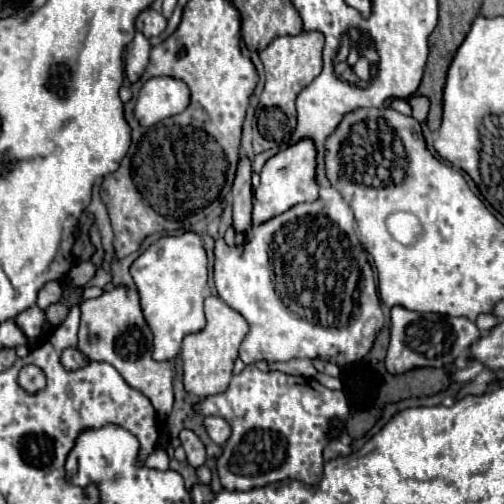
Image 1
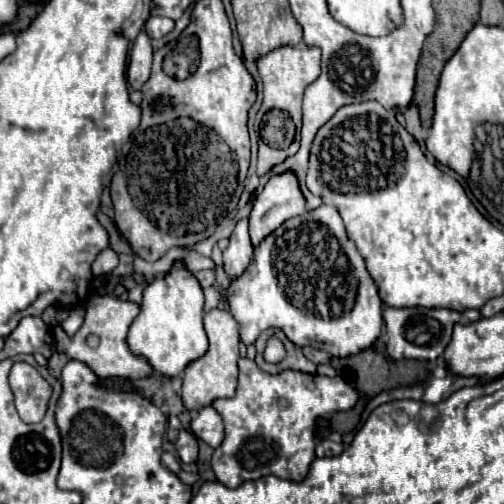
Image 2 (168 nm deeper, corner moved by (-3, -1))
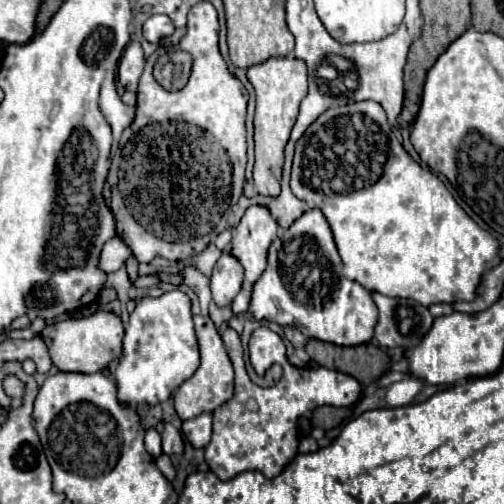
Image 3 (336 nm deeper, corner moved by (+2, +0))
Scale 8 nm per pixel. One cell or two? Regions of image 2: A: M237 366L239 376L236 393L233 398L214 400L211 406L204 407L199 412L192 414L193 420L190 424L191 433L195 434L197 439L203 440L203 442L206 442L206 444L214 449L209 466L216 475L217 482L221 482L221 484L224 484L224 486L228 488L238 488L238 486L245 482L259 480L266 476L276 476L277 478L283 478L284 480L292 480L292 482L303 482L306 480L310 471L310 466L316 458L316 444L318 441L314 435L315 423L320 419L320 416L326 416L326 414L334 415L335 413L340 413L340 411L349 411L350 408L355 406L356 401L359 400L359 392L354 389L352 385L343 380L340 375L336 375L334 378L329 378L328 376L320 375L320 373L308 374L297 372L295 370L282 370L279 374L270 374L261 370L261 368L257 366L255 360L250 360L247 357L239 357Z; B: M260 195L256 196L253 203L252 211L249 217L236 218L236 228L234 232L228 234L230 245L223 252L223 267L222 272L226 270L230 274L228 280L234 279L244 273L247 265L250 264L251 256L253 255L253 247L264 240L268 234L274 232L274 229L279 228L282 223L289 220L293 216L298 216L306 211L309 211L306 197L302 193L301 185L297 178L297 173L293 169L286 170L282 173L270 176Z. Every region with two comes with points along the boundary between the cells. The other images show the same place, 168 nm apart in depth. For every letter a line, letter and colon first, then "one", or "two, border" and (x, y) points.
A: two, border (210, 407), (221, 417), (224, 428), (224, 437), (215, 449)
B: two, border (249, 217), (248, 230), (253, 246)

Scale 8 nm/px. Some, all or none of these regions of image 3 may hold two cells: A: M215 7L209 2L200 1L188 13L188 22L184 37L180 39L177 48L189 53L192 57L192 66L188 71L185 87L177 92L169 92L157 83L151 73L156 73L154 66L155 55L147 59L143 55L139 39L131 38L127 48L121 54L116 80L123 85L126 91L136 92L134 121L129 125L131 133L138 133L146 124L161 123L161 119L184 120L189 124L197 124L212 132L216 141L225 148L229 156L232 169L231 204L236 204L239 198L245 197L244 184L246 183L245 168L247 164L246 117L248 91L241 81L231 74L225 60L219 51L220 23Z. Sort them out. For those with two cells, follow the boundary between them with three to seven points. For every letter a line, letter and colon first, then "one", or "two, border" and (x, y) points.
A: two, border (146, 59), (140, 75), (136, 91)

